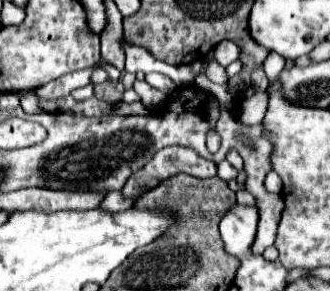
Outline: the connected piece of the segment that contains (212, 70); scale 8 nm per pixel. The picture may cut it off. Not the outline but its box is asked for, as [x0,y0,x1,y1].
[206,60,226,84]

